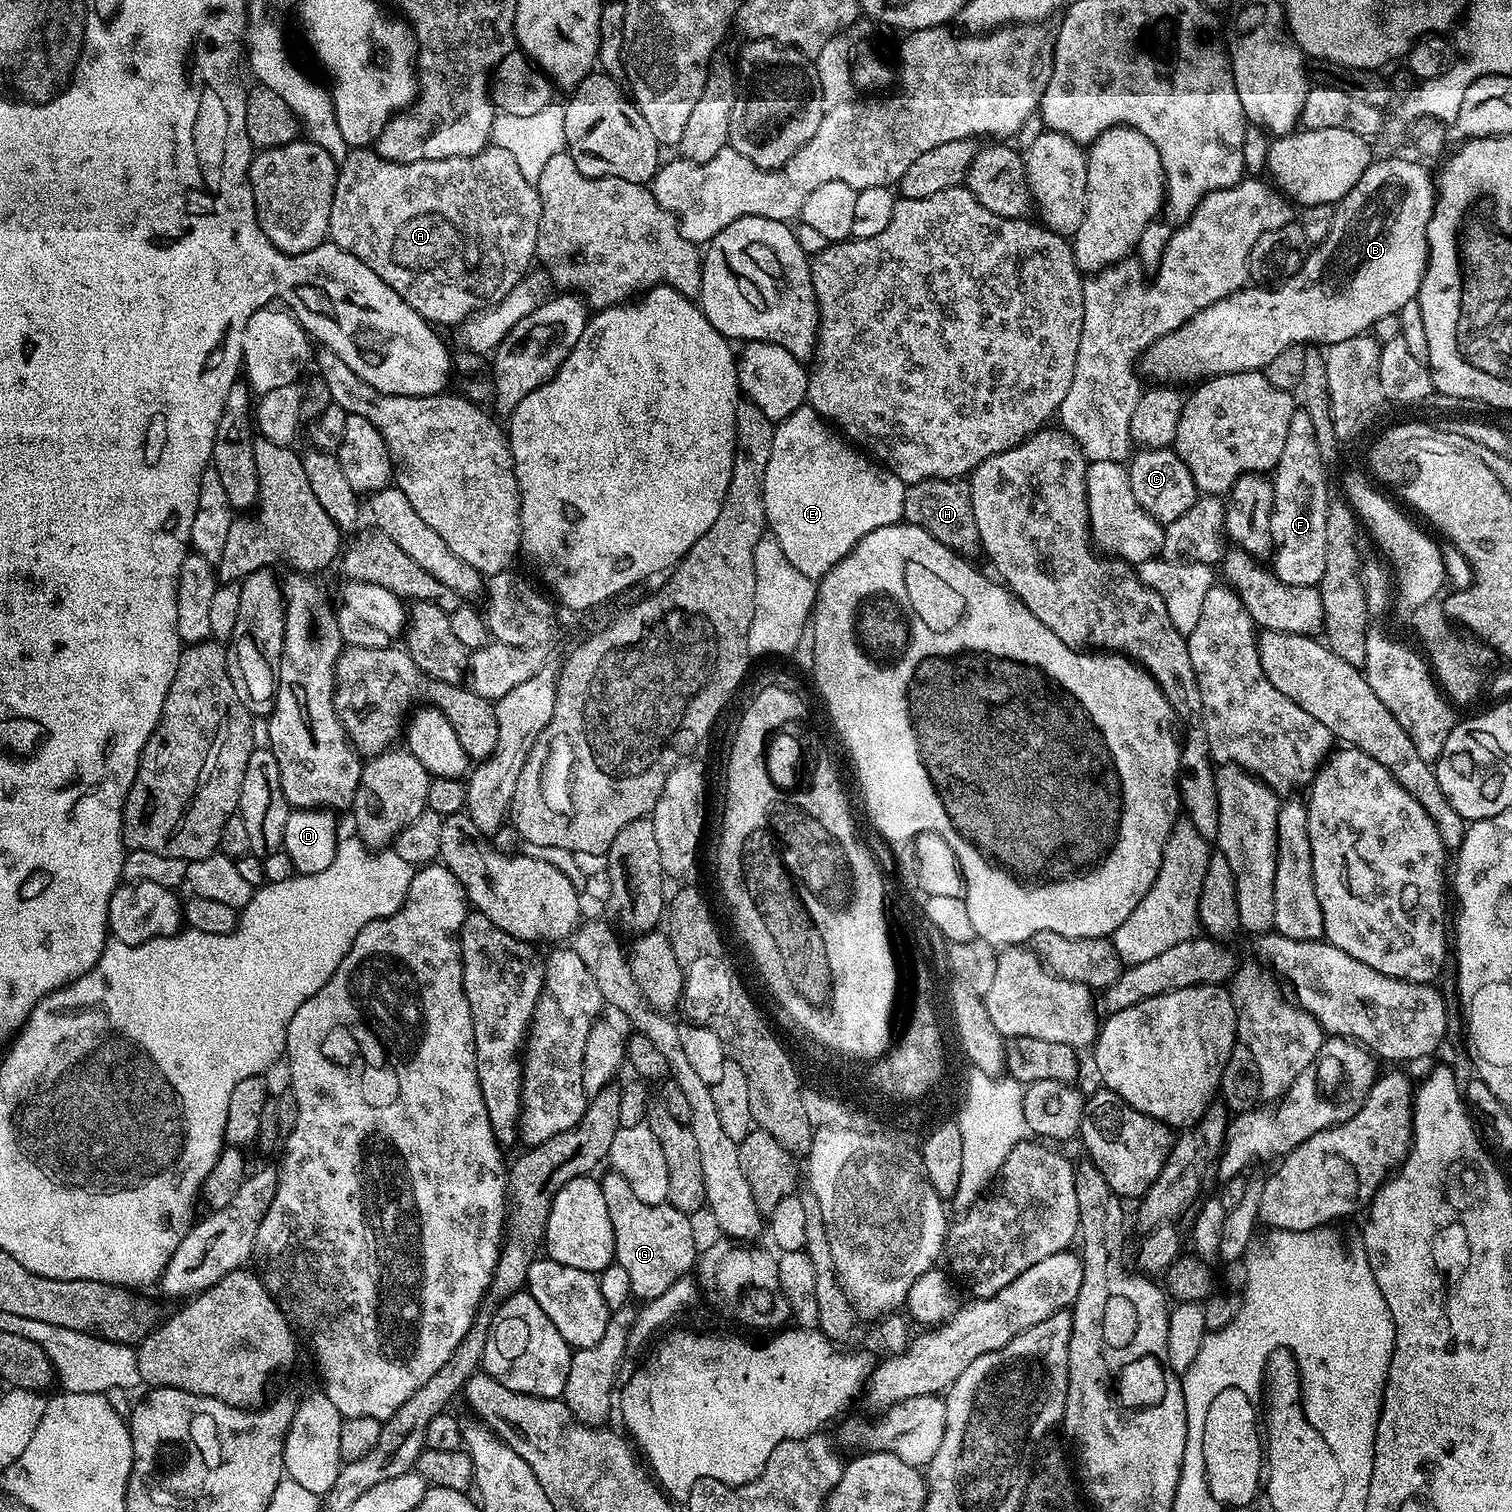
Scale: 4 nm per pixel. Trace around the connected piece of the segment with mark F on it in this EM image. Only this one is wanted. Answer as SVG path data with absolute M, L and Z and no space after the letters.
M1298 410L1294 418L1290 418L1290 430L1286 430L1286 446L1282 446L1282 458L1276 463L1271 477L1270 571L1283 584L1316 586L1320 583L1322 572L1326 570L1326 514L1330 489L1324 471L1326 465L1318 454L1318 438L1314 438L1310 414Z

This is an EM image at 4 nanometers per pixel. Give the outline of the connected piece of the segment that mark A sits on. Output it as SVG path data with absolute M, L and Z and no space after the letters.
M489 146L478 154L470 154L469 156L399 164L393 160L382 158L371 147L366 147L351 149L347 158L339 161L334 198L330 206L328 234L331 243L338 245L339 248L350 254L354 254L354 258L366 262L366 266L370 266L370 270L374 270L374 274L378 274L378 278L382 278L384 284L391 286L415 312L422 314L424 320L436 326L441 326L440 324L453 324L454 326L467 320L472 313L480 312L482 309L496 304L502 298L506 298L506 294L510 294L510 290L514 290L516 283L533 267L536 243L538 242L539 221L540 196L536 192L536 185L526 182L526 178L522 178L522 170L518 170L513 156L506 150Z

